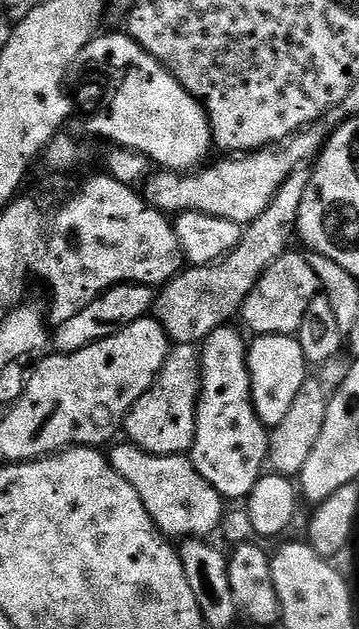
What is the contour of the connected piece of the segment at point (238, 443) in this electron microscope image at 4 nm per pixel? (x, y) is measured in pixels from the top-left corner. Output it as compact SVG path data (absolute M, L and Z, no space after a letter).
M227 325L216 329L200 344L202 384L198 390L196 433L188 457L196 473L200 473L223 500L246 501L267 466L270 436L252 401L250 370L246 364L247 340L242 340L241 333L232 328Z

